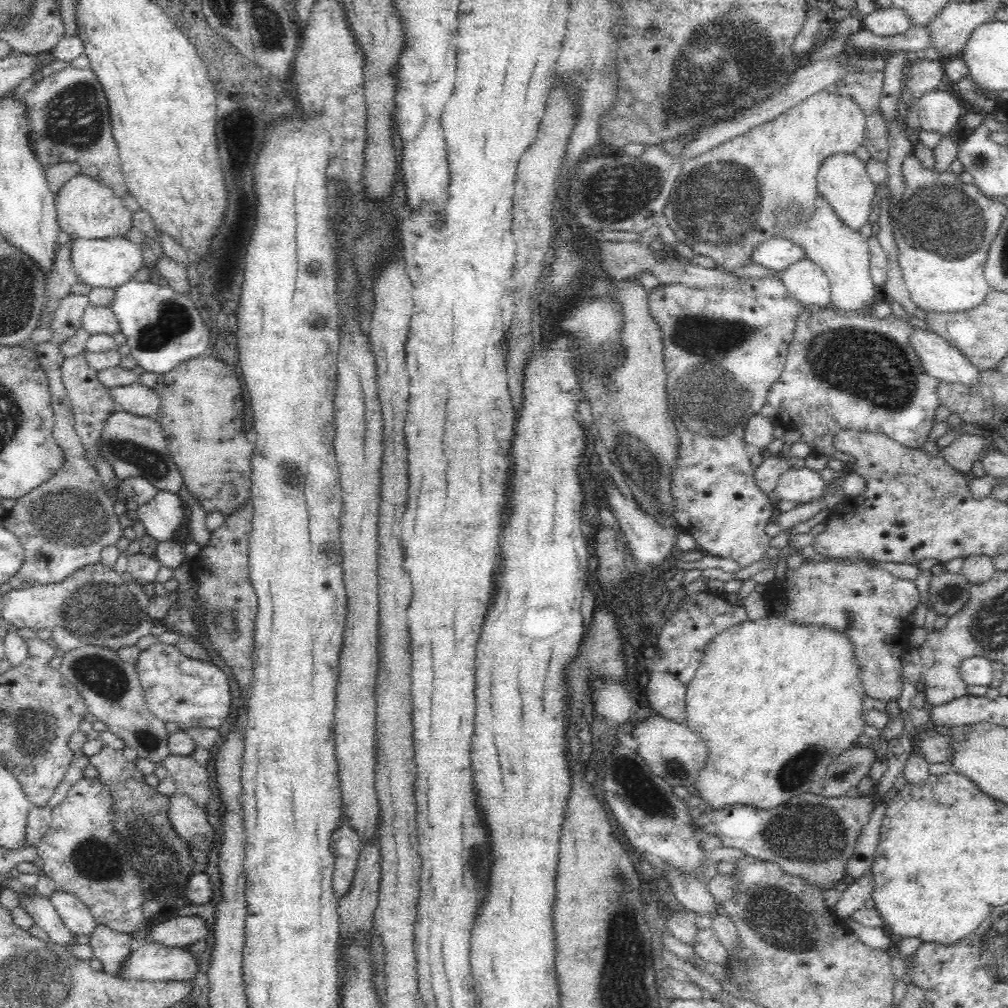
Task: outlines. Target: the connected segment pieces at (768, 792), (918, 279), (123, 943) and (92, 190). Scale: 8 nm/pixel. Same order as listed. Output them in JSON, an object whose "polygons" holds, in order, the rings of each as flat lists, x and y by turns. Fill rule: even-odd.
{"polygons":[[[768,613,754,621,748,619,727,628,707,643,703,659,699,662,694,678,687,684,686,725,706,742,710,750,706,764,694,782,694,788,698,789,699,796,710,805,710,808,716,810,731,804,745,804,766,810,787,803,792,797,808,792,811,784,824,776,828,766,844,750,856,746,856,738,863,732,864,713,862,712,869,705,867,700,868,697,864,691,862,679,860,679,860,667,854,659,854,645,850,637,846,637,844,633,836,632,826,625,806,625,806,623,784,621,782,617,774,613]],[[914,153,904,158,902,173,906,190,892,209,891,225,910,298,923,313,964,312,982,304,992,289,983,275,985,262,1007,208,984,196,974,183,962,183,950,170,936,174,922,167]],[[99,923,90,936,93,956,104,965,104,973,115,977,120,977,120,968,124,966,122,961,134,947,134,940,129,934,115,932]],[[78,173,68,179,55,194,55,209,60,233,63,232,72,239,106,239,116,236,124,237,132,228,130,210,122,205,120,197,107,186]]]}

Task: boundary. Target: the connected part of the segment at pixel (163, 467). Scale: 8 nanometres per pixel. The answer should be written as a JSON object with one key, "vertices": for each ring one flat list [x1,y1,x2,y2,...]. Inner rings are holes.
{"vertices":[[122,410,110,413,104,420,98,453,110,463,118,478,142,477,152,481,156,489,174,494,178,494,183,485,182,473,170,455,161,425,152,417,136,416]]}

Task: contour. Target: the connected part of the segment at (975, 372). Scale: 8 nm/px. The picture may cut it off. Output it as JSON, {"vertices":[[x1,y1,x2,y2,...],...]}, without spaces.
{"vertices":[[914,326,910,334,910,345,930,376,964,386,978,384,981,370,934,331,922,331]]}

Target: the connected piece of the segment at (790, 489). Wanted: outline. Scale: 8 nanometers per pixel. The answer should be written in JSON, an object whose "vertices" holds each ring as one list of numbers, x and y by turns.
{"vertices":[[790,467,780,476,777,488,778,500,790,502,809,503,810,500,819,499,828,488,828,483,820,477,818,471,808,467]]}

